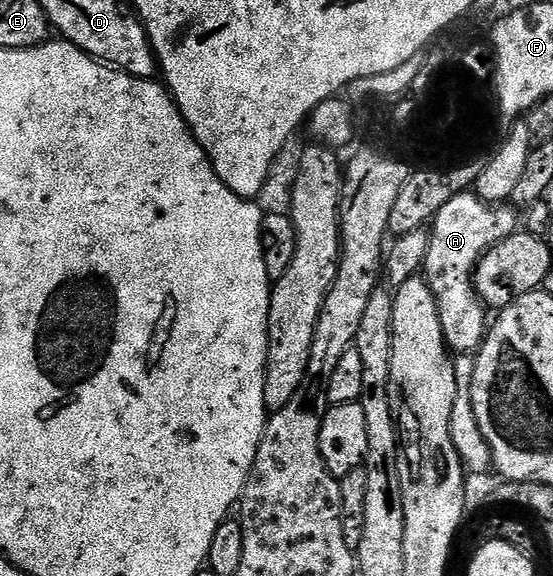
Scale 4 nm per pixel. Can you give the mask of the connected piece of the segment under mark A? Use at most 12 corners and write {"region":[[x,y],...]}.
{"region":[[468,190],[429,225],[421,272],[452,353],[475,354],[489,312],[475,267],[517,231],[514,207]]}

